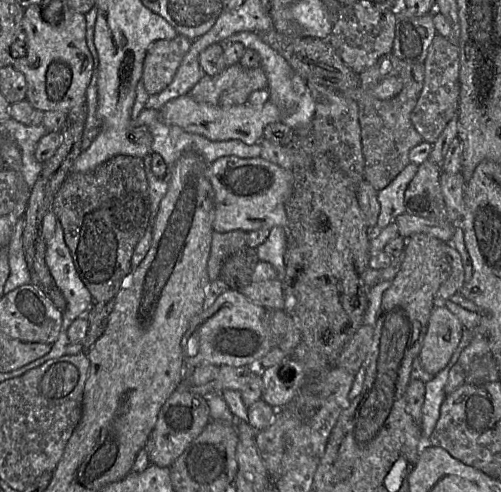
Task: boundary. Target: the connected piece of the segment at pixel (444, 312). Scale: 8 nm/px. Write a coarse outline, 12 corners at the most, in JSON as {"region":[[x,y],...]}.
{"region":[[447,306],[434,307],[419,359],[435,376],[464,327]]}

